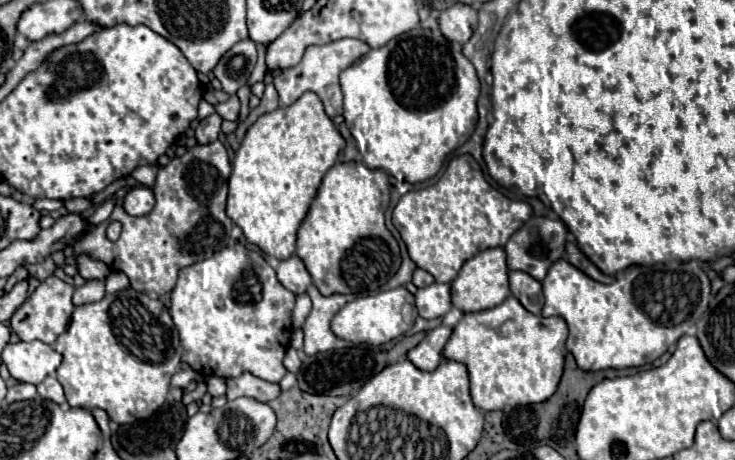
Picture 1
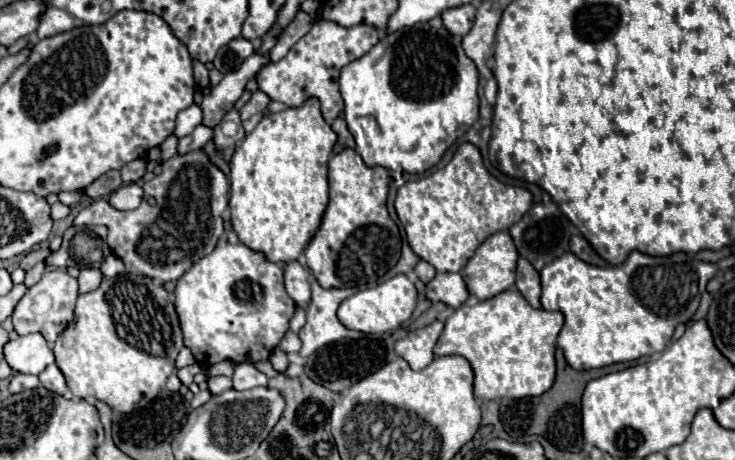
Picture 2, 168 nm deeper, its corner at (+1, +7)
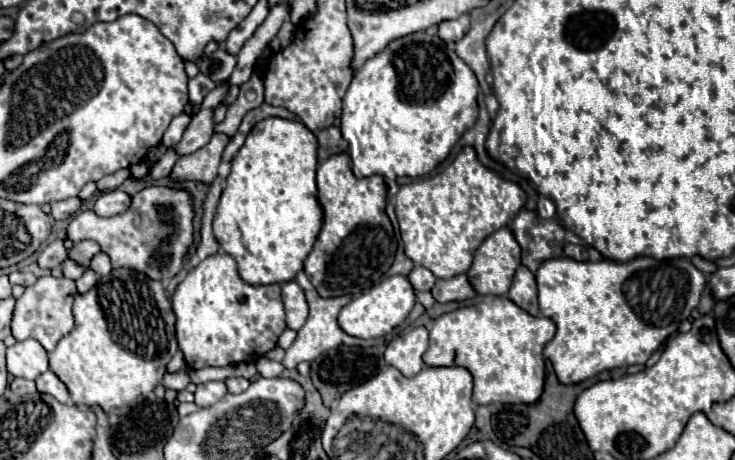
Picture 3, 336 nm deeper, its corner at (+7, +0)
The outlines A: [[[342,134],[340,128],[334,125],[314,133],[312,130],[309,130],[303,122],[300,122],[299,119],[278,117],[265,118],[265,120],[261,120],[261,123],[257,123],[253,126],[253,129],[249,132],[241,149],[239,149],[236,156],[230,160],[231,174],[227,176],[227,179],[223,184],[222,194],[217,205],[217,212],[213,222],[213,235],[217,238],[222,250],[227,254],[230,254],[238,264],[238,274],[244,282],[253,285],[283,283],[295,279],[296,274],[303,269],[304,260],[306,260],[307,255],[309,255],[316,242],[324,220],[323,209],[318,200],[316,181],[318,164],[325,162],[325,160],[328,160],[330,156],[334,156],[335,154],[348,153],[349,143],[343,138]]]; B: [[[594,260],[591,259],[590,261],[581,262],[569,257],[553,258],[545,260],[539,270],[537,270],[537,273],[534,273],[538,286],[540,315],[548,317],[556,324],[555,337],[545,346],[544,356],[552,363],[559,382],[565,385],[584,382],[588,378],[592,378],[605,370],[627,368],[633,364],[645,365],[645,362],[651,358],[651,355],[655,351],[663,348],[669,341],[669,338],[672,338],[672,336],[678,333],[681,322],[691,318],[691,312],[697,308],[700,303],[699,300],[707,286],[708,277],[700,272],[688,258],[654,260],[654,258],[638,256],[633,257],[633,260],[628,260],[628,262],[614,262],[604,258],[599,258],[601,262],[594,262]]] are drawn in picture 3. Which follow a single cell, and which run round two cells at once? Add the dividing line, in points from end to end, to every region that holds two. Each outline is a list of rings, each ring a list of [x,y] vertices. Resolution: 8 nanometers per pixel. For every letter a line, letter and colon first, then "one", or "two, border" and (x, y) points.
A: two, border (316, 133), (315, 137), (318, 141), (317, 159), (320, 162)
B: one

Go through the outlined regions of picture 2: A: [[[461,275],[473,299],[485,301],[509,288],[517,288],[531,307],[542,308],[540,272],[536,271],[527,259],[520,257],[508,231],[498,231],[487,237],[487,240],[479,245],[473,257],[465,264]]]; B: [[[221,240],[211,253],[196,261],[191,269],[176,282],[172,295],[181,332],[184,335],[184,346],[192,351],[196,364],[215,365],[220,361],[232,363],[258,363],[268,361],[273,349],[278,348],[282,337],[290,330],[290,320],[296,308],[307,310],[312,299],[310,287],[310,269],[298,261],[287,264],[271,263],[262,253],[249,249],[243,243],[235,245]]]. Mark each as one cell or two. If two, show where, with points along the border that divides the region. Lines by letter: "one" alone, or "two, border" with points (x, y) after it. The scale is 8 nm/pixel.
A: two, border (520, 257), (516, 263), (514, 287)
B: two, border (283, 265), (284, 289), (296, 307)

